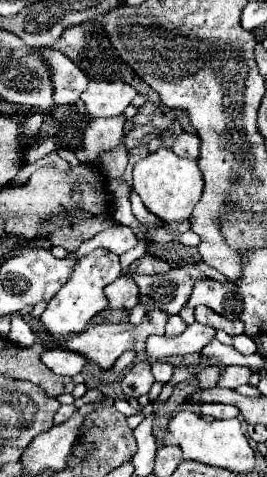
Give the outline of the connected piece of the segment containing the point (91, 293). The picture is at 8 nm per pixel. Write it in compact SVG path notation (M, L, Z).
M95 249L91 253L87 253L85 257L81 257L75 267L71 277L65 281L65 285L53 295L53 299L49 301L47 309L41 315L41 323L43 327L53 335L53 337L67 337L69 333L79 333L85 329L85 325L89 323L91 317L95 317L99 311L103 311L107 307L107 297L103 295L105 285L109 285L111 281L115 281L121 275L121 267L119 267L119 257L111 251L105 249Z

